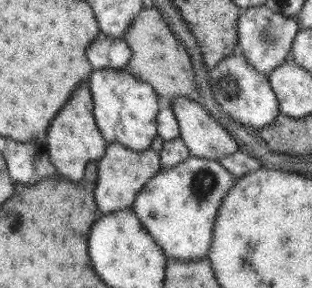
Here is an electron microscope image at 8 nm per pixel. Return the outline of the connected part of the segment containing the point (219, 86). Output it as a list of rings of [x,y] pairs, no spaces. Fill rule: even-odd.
[[[240,52],[223,57],[213,69],[209,70],[212,81],[211,91],[222,110],[244,126],[262,128],[269,125],[279,114],[279,104],[269,78],[259,73]]]

